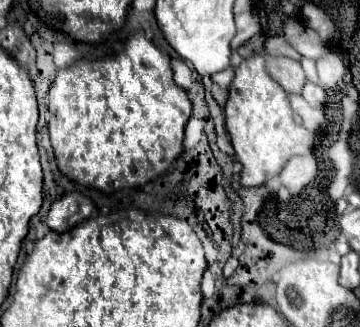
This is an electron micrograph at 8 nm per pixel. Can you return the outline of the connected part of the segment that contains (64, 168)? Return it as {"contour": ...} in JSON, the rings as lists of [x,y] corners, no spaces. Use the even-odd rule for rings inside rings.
{"contour":[[[139,30],[135,32],[133,36],[127,39],[125,46],[123,46],[123,54],[113,54],[105,60],[77,60],[75,64],[71,64],[69,68],[61,68],[57,70],[57,76],[53,80],[53,86],[49,90],[49,112],[53,114],[47,128],[49,128],[49,134],[51,134],[51,144],[53,144],[53,150],[55,150],[55,158],[57,158],[57,164],[59,164],[59,170],[69,176],[71,180],[83,184],[83,186],[93,186],[101,192],[113,192],[113,190],[119,190],[119,188],[135,188],[135,186],[143,186],[145,182],[161,176],[169,166],[171,162],[181,154],[183,150],[183,130],[185,130],[185,124],[191,116],[191,102],[187,98],[187,92],[183,88],[179,88],[175,82],[173,82],[173,72],[171,72],[171,64],[169,64],[169,56],[163,54],[151,40],[145,38],[145,34]]]}

